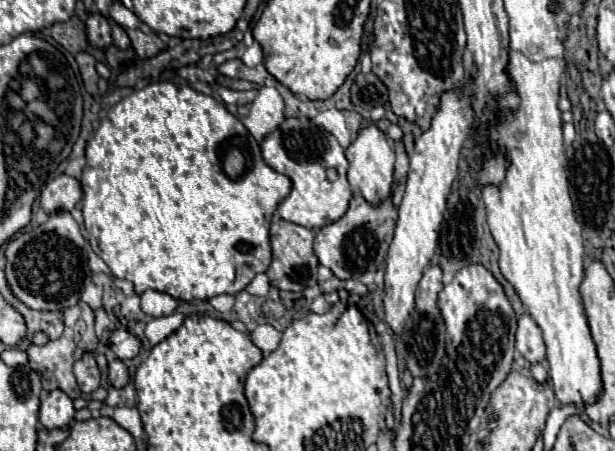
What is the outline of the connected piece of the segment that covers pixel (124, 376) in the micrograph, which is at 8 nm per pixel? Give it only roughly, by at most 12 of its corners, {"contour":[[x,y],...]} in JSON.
{"contour":[[120,359],[108,365],[108,381],[116,389],[128,383],[128,369]]}

